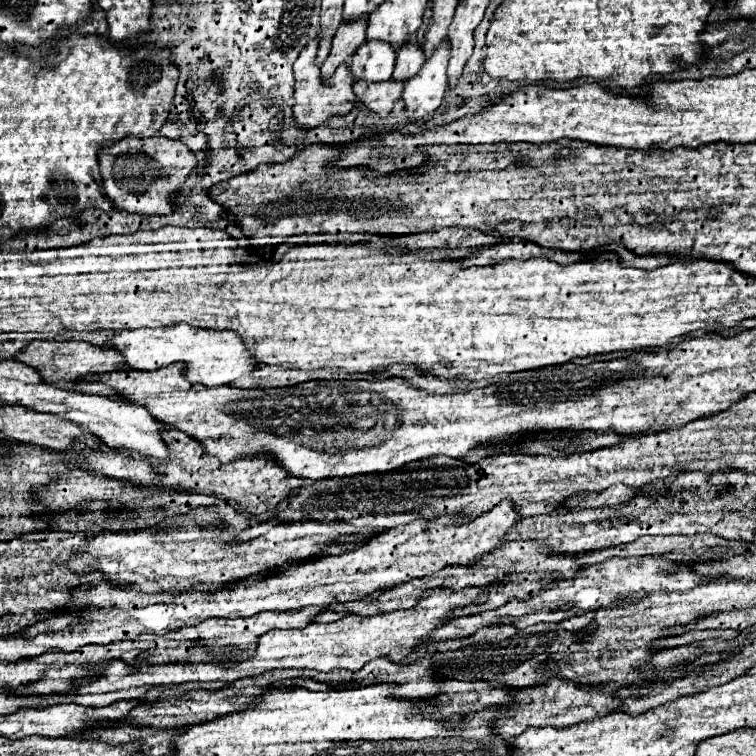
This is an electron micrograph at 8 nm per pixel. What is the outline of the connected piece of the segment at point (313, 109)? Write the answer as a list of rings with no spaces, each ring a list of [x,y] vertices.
[[[318,36],[312,38],[306,44],[306,48],[300,52],[300,56],[294,64],[294,76],[296,76],[294,100],[296,100],[296,104],[292,106],[292,110],[294,110],[294,116],[296,116],[298,124],[304,126],[304,128],[316,128],[318,124],[326,122],[330,116],[344,116],[356,104],[356,94],[352,90],[354,76],[350,72],[348,64],[340,64],[330,80],[324,80],[320,76],[320,68],[314,64],[314,58],[316,58],[316,52],[318,52],[318,42],[320,42]]]

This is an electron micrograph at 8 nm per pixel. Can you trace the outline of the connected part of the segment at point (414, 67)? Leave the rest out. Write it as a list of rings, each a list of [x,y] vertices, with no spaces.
[[[416,42],[402,44],[398,48],[398,60],[396,60],[396,68],[394,68],[392,80],[404,82],[404,80],[412,78],[420,70],[424,60],[426,60],[426,56],[422,54],[422,50],[420,50],[420,46]]]

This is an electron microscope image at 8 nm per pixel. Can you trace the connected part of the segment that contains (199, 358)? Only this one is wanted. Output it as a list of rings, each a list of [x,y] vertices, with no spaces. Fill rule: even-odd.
[[[174,324],[172,328],[136,328],[116,332],[104,348],[114,348],[124,356],[126,366],[134,370],[156,370],[160,366],[170,366],[174,362],[184,364],[186,380],[204,386],[230,384],[240,376],[248,376],[256,370],[256,360],[248,356],[244,342],[234,332],[212,332],[198,330],[188,324]]]

